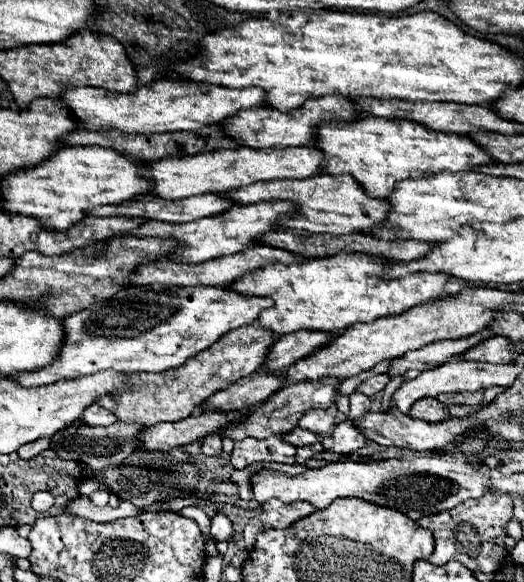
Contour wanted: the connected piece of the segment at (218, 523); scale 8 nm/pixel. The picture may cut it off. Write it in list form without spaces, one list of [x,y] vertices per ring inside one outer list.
[[[217,512],[211,518],[211,536],[215,540],[231,540],[233,526],[231,526],[231,520],[223,512]]]

